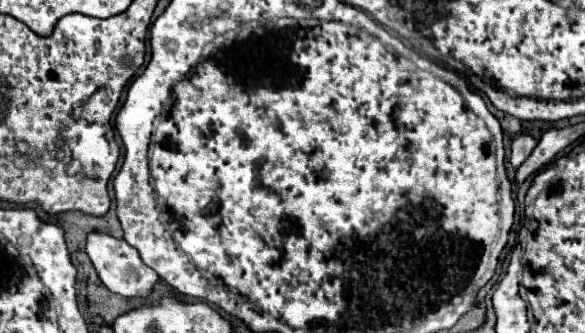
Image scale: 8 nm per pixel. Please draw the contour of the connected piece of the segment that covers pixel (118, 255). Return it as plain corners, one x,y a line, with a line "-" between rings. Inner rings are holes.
91,233
87,237
85,251
87,251
99,279
103,281
103,285
109,291
119,293
123,297
145,297
153,289
155,281
159,279
159,275
141,261
139,253
125,239
115,239
105,233

